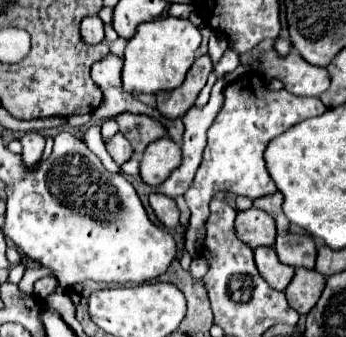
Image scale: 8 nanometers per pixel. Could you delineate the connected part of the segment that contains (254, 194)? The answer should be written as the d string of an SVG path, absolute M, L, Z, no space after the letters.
M248 73L224 89L224 105L216 115L214 125L208 131L208 145L204 151L204 159L196 171L196 177L186 191L186 203L192 211L190 225L186 229L186 251L196 259L202 251L204 239L204 219L208 217L208 205L218 191L230 191L236 195L244 195L250 199L258 199L264 195L272 195L276 191L276 183L266 171L264 165L264 149L266 145L294 127L296 123L322 115L326 111L324 103L316 97L296 97L286 89L270 91L264 85L264 79L258 73Z

